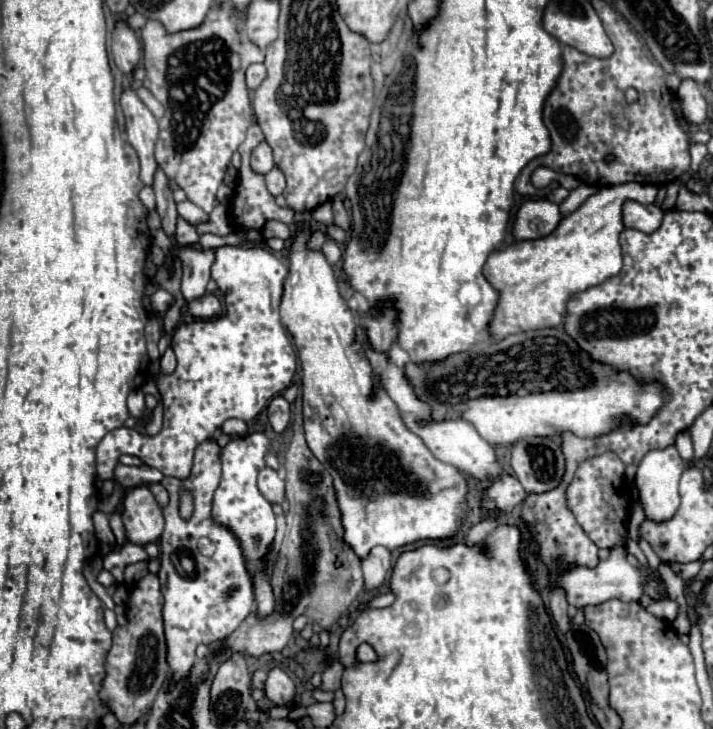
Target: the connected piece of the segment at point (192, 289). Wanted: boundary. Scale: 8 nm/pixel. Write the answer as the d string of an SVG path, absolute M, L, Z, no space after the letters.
M184 249L178 253L184 265L182 275L182 295L186 301L202 297L206 293L206 283L210 281L210 267L214 263L214 249L196 251Z

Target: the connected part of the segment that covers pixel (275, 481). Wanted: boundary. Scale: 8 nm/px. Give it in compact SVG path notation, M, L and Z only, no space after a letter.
M264 467L260 471L258 489L264 495L264 499L268 499L268 503L282 503L282 499L284 499L284 481L270 467Z

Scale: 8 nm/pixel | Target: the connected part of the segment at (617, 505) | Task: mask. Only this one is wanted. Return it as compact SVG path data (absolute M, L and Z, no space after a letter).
M604 453L582 461L572 485L566 491L566 497L568 507L576 515L578 523L598 547L624 545L626 523L622 521L622 517L628 507L628 493L624 487L624 463L616 453Z

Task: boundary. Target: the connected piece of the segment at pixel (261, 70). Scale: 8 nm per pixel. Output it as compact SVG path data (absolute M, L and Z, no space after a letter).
M252 63L248 69L246 69L246 85L250 89L256 89L266 77L266 67L262 63Z

